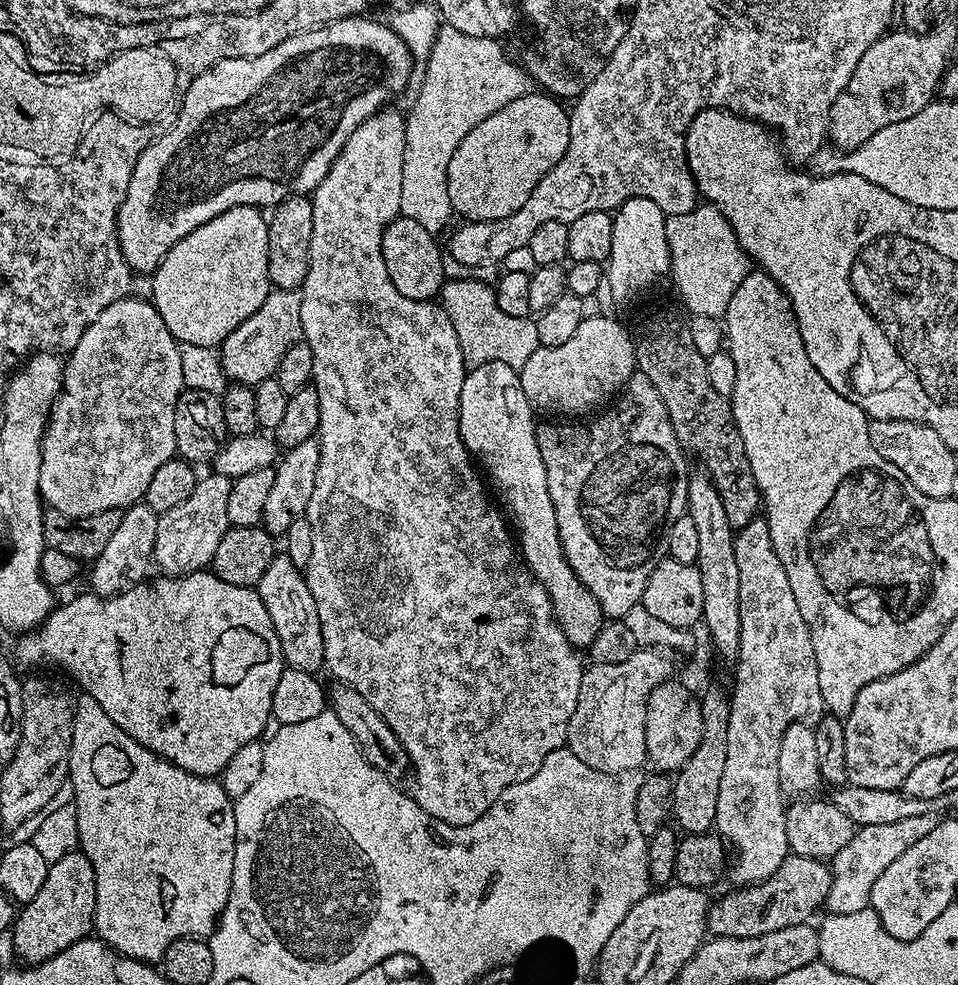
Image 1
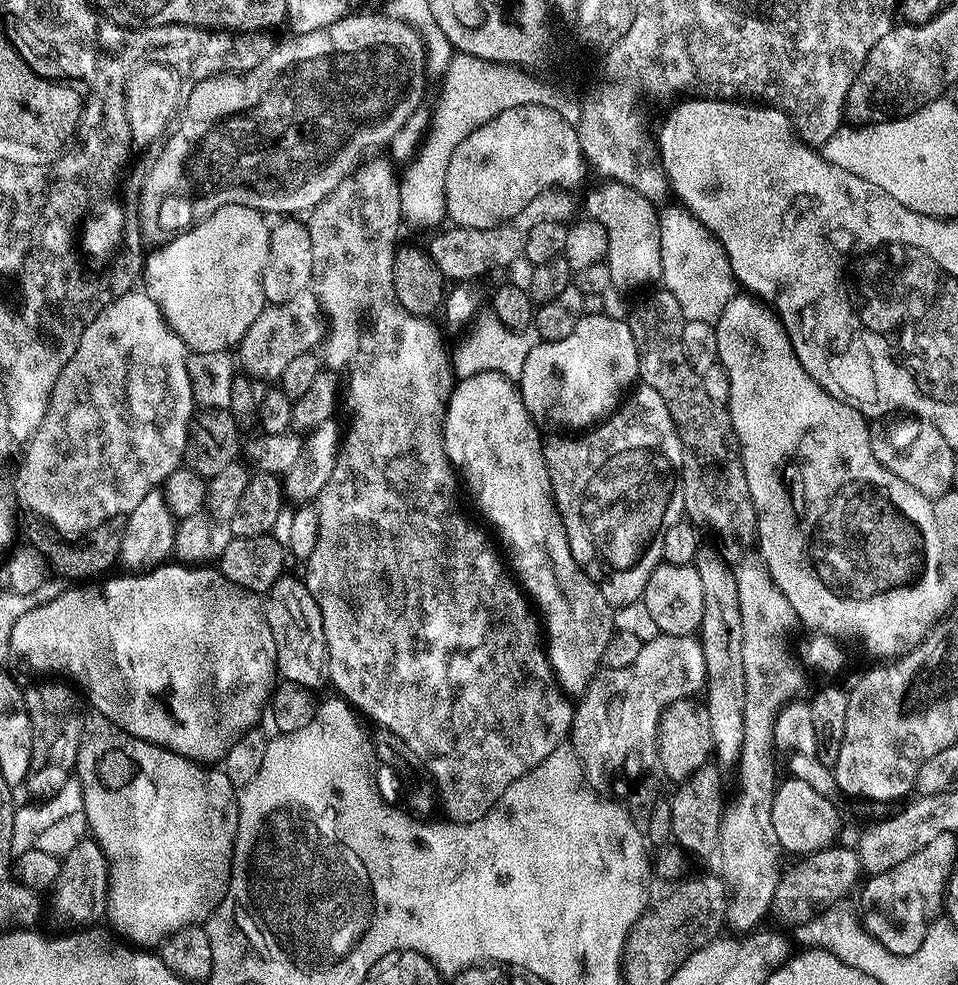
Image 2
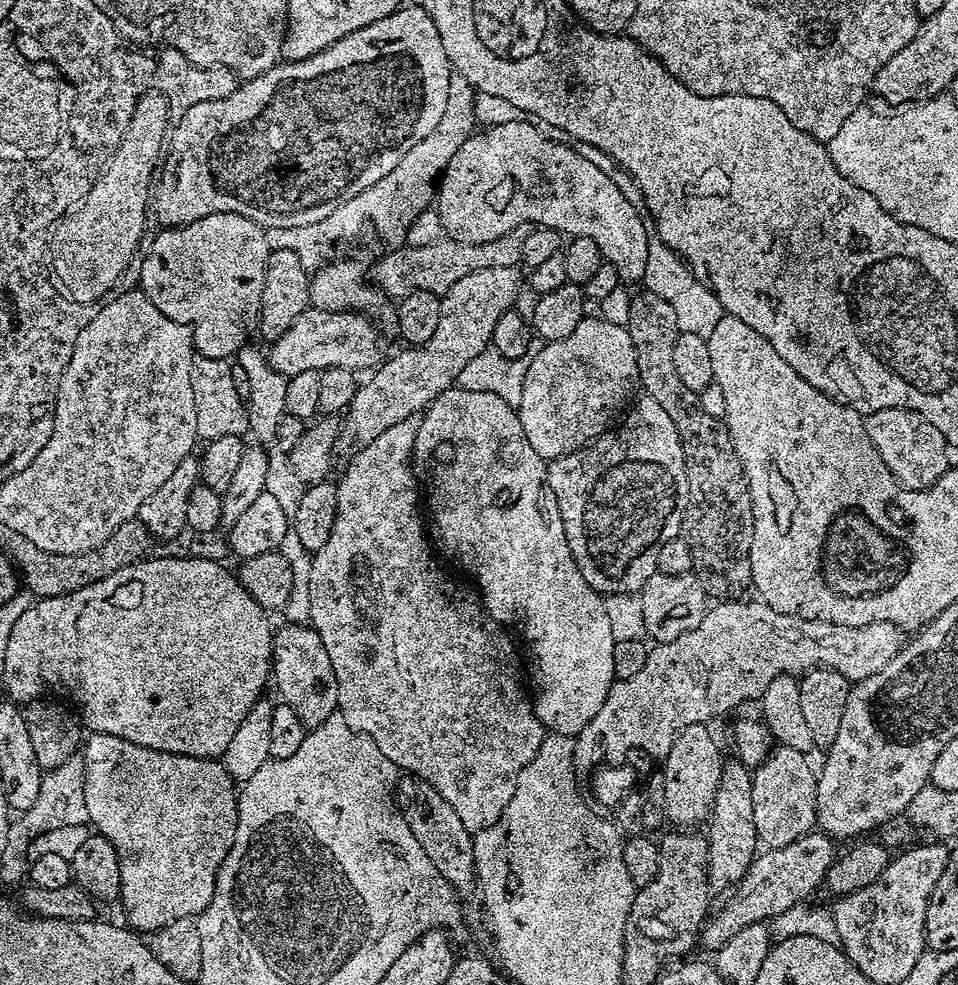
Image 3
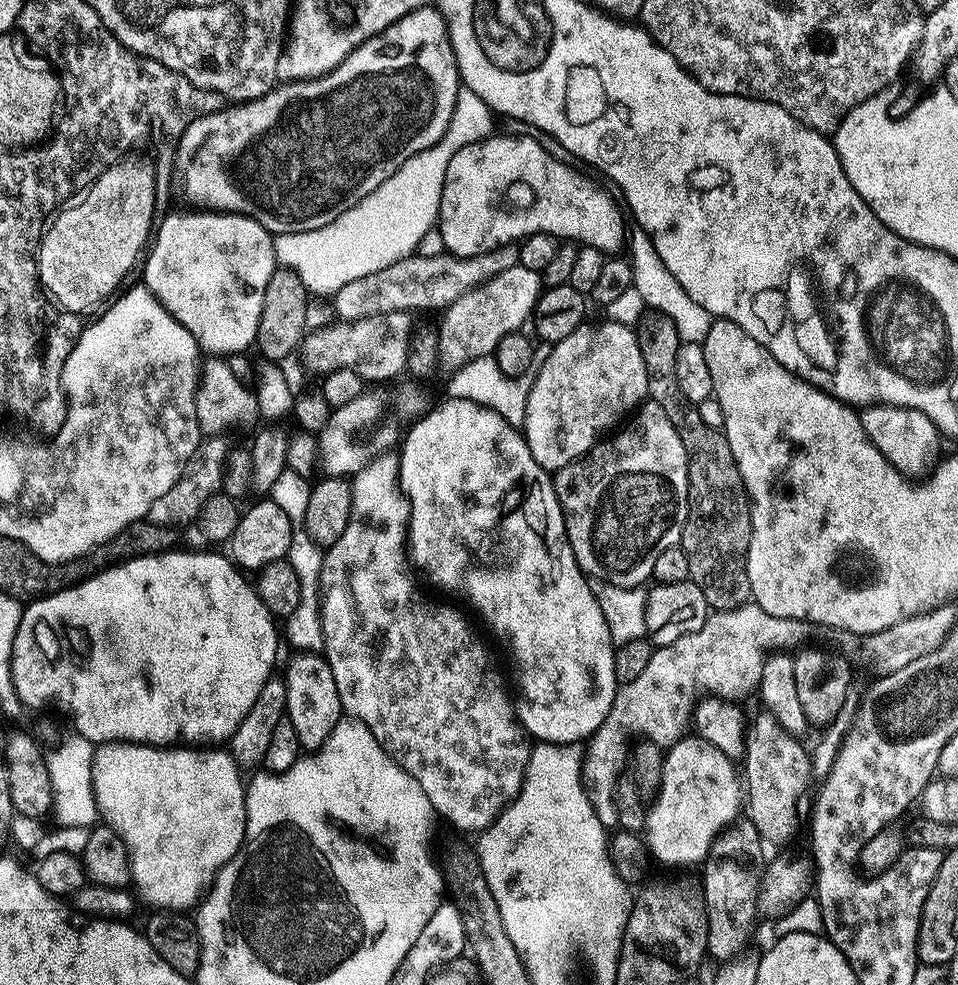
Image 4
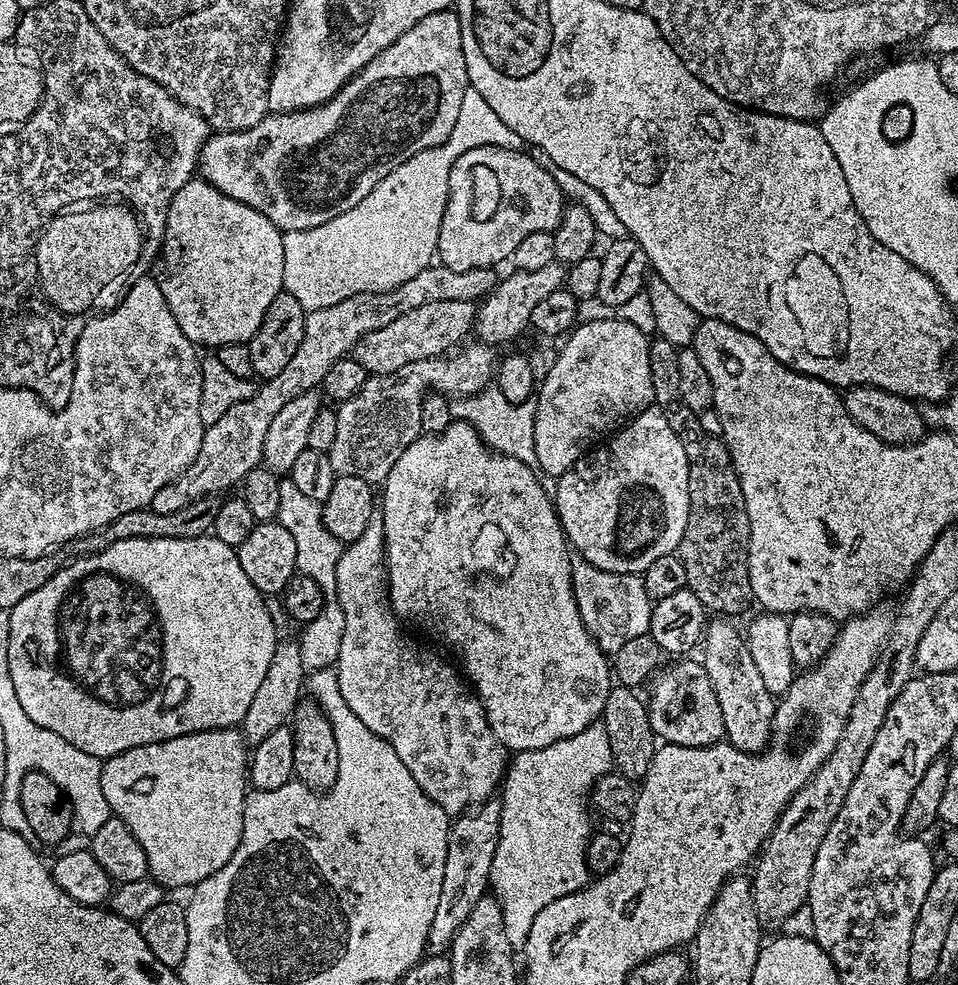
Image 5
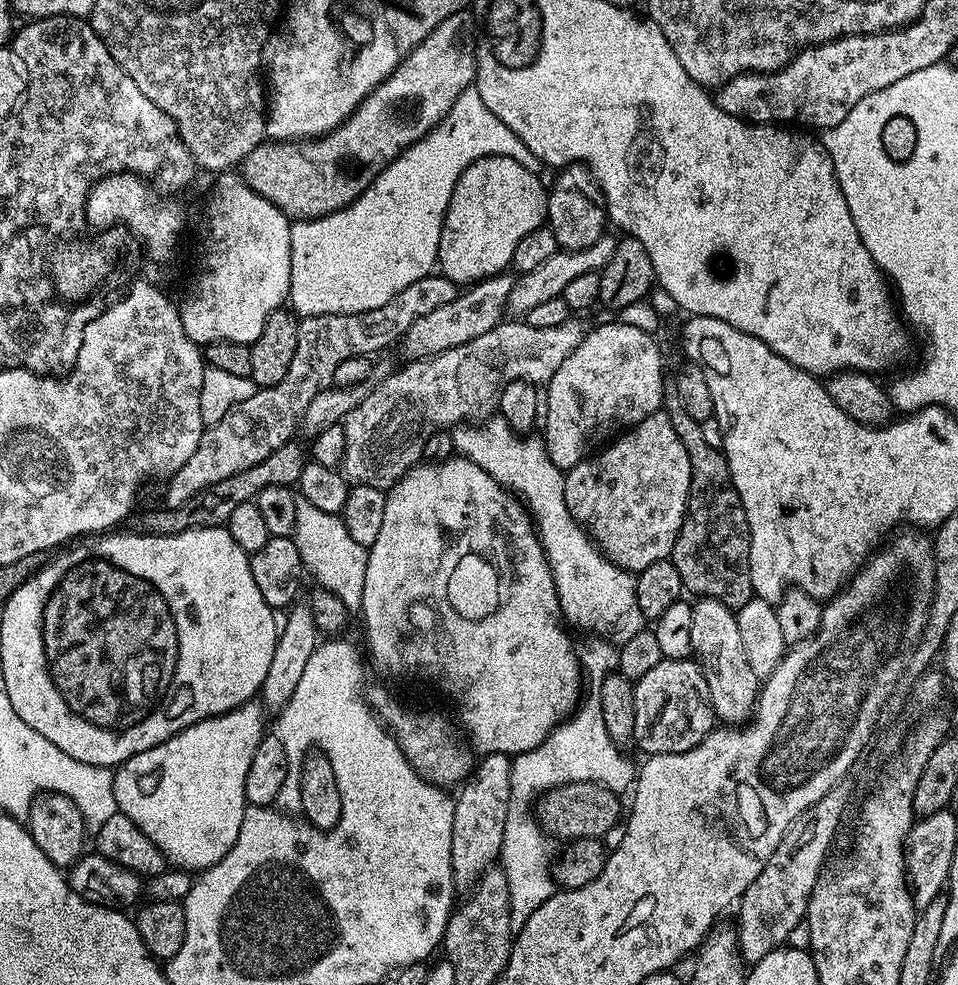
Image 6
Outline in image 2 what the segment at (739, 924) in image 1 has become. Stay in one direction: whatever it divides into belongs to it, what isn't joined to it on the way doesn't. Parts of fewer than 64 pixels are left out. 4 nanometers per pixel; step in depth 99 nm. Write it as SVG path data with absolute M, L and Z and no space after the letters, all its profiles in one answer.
M830 846L823 852L792 869L784 877L775 881L775 892L771 911L784 924L803 926L811 922L818 914L828 908L835 908L840 900L852 888L856 875L861 875L862 869L857 851L843 846Z

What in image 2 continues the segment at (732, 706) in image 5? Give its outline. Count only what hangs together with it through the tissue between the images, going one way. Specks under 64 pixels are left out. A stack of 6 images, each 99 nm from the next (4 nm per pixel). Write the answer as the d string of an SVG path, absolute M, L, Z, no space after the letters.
M793 778L781 779L772 794L772 820L781 849L788 852L817 854L837 843L842 827L840 812L829 797L818 794L806 782Z

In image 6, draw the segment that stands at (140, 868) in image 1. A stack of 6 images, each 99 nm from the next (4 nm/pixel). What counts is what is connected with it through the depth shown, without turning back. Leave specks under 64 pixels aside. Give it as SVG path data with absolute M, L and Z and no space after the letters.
M249 702L221 716L211 716L209 720L198 722L166 742L150 750L134 754L125 764L115 769L114 798L118 811L162 850L165 861L173 868L181 870L203 870L214 866L228 853L230 846L238 838L246 801L244 787L254 750L258 750L266 735L264 729L266 712L259 703Z

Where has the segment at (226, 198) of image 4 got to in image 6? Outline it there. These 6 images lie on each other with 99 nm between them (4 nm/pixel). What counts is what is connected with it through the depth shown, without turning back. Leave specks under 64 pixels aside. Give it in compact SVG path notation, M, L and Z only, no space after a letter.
M471 11L455 12L450 14L450 18L446 18L438 26L434 26L431 34L417 46L412 53L402 61L400 65L392 71L392 75L387 76L380 85L370 93L370 95L359 104L352 113L344 119L338 127L332 132L327 132L324 136L317 136L314 140L281 140L279 142L262 142L251 152L251 154L242 161L242 175L245 182L258 194L262 194L262 198L266 198L274 206L278 206L278 210L282 210L284 215L297 220L313 220L319 216L329 216L331 212L337 212L346 207L347 204L353 204L357 198L361 196L370 186L370 182L381 172L387 164L392 162L394 158L398 158L404 151L414 142L418 142L429 130L435 126L441 118L450 110L450 106L454 106L454 102L458 98L458 94L462 94L462 90L473 87L476 78L476 38L478 29L476 26L476 18Z

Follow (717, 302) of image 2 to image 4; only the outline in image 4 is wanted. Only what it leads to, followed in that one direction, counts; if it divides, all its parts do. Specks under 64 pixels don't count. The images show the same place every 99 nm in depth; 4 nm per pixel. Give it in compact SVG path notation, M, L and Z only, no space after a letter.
M638 227L631 229L630 248L631 244L630 259L634 292L637 292L649 304L647 306L649 309L662 313L674 324L681 344L704 344L710 334L710 326L714 319L712 315L702 306L698 306L698 302L694 302L694 298L690 298L690 294L686 294L686 290L682 290L682 286L678 286L674 274L670 274L670 270L666 270L666 266L654 250L651 240L642 229Z

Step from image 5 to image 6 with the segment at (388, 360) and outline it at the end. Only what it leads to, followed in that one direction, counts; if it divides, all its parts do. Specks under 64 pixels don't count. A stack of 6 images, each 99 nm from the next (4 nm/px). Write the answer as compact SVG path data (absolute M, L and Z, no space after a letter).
M508 274L491 276L461 291L454 298L454 302L446 302L446 306L438 306L438 310L430 310L426 318L415 320L410 330L406 330L402 337L405 357L433 356L442 350L462 346L462 342L471 342L472 339L494 330L497 324L505 319L513 283L513 277Z

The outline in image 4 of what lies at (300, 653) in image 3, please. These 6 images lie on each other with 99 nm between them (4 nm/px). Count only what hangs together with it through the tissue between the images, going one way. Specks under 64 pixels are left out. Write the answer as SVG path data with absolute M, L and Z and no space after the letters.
M296 654L293 657L288 664L288 674L283 677L288 707L286 719L294 726L301 749L305 753L316 754L327 743L334 726L342 719L338 686L327 659L312 654Z

